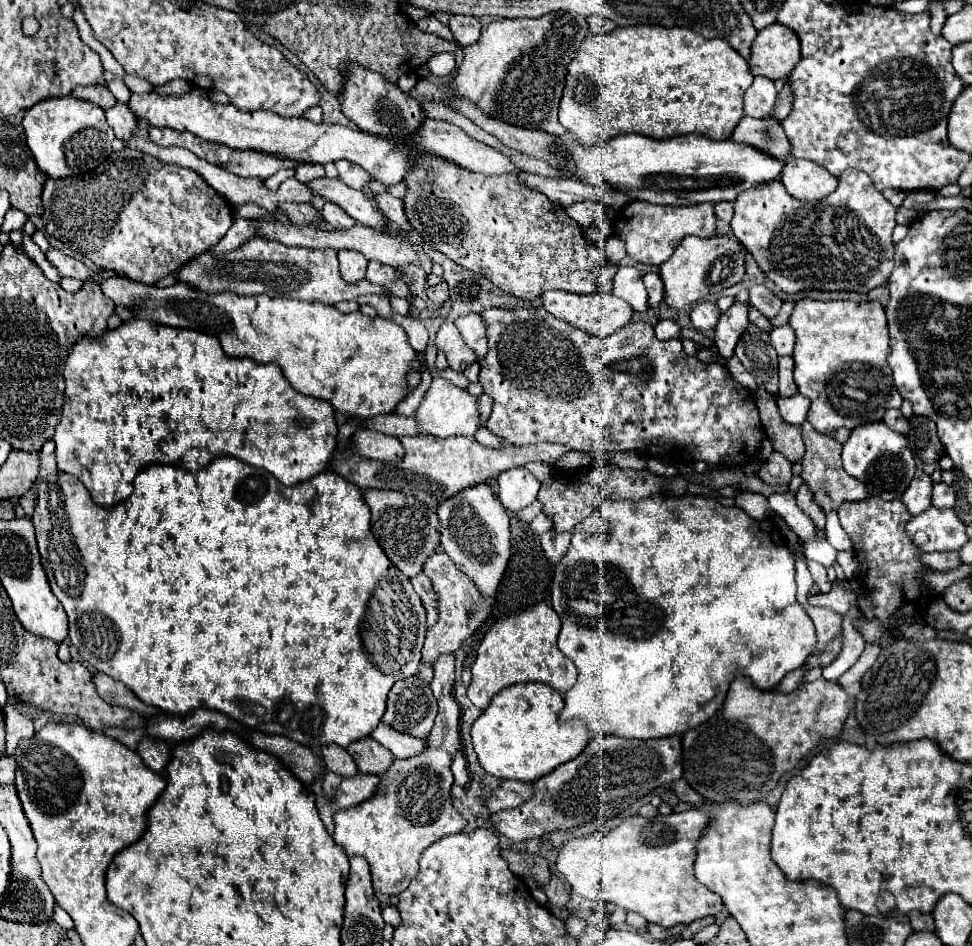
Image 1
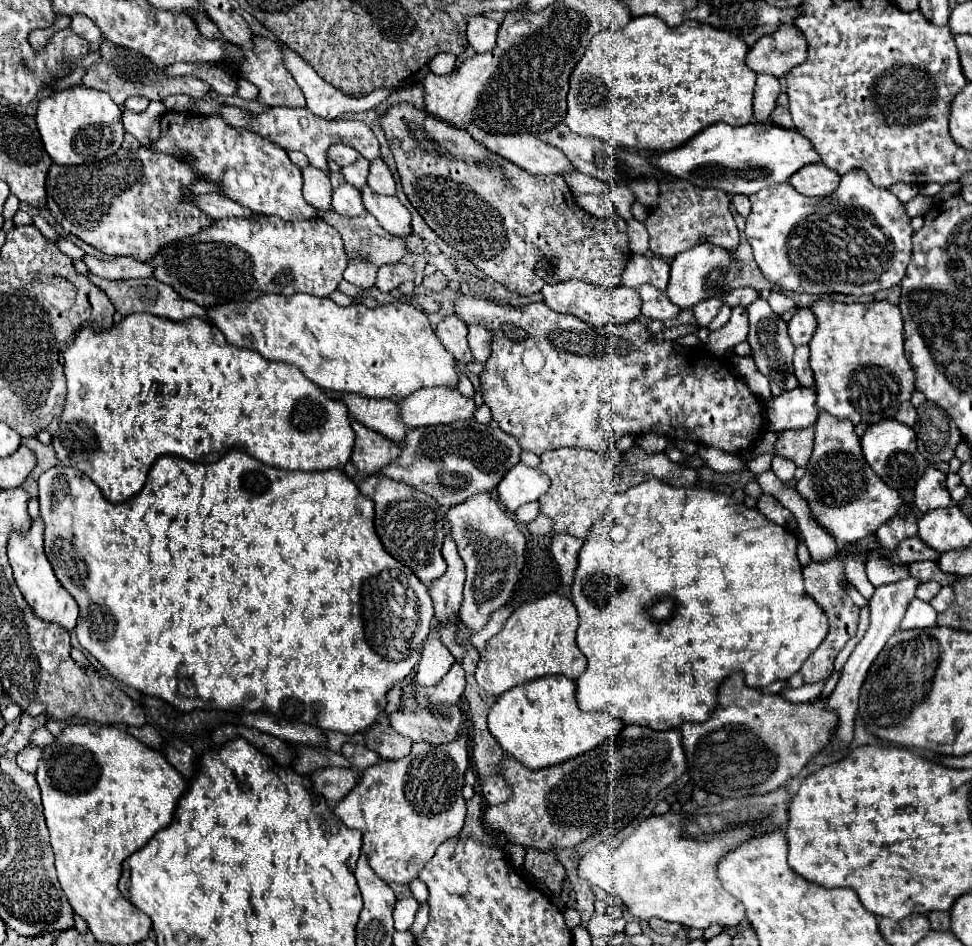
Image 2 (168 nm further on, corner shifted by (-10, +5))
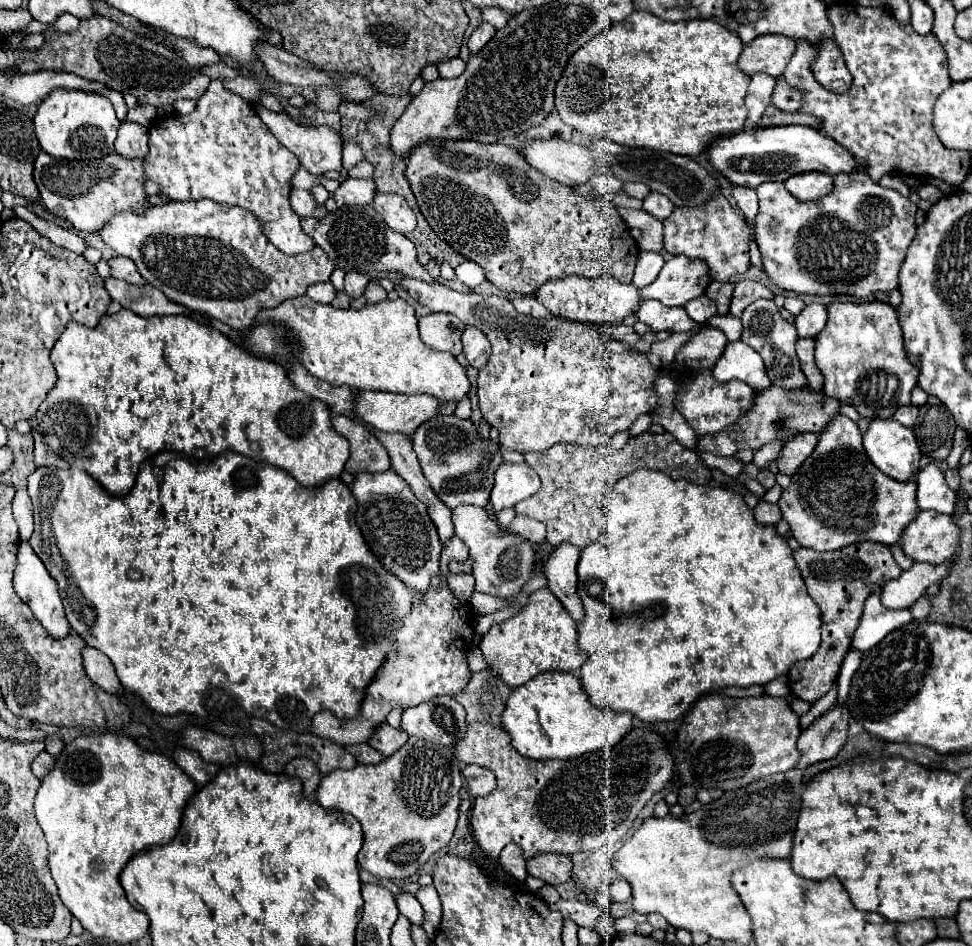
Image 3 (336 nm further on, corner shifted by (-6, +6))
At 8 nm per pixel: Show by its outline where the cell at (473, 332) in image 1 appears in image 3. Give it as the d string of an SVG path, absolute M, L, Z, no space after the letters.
M467 326L463 332L463 354L467 356L469 364L475 368L483 368L491 356L491 344L487 336L475 328Z

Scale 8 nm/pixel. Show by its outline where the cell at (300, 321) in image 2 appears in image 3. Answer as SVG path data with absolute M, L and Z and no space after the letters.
M307 296L291 298L277 308L261 310L257 320L285 320L293 328L297 340L297 358L301 364L319 380L331 386L349 386L351 390L381 390L381 392L401 392L401 394L429 394L441 402L461 402L471 384L465 376L465 368L449 352L437 352L423 344L417 332L417 316L413 306L403 300L383 300L379 304L363 306L361 310L337 310L331 304L317 304Z

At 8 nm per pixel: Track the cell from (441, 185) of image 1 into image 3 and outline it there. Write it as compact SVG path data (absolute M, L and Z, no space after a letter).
M431 140L431 142L417 146L415 152L411 152L407 156L407 180L417 198L421 214L425 216L425 220L429 222L433 232L441 240L445 240L455 252L459 252L467 260L473 260L479 266L483 266L487 280L493 282L501 292L517 292L523 296L531 296L545 282L549 282L553 278L565 278L569 274L585 276L585 278L597 278L597 276L607 274L607 276L617 278L619 282L631 282L631 278L633 278L633 268L635 268L635 262L639 256L639 248L637 248L637 242L633 240L633 236L629 234L629 226L619 216L619 210L615 210L615 206L611 206L609 200L605 200L605 198L581 196L575 188L569 188L567 184L559 184L559 182L551 180L549 176L539 174L537 168L531 168L531 164L527 164L527 160L523 160L523 154L515 146L509 146L503 142L481 144L481 142L473 142L473 140Z

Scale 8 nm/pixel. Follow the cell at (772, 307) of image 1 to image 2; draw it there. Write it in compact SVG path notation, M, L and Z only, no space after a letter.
M771 291L767 301L769 301L771 309L773 309L777 315L783 315L785 311L789 311L789 309L797 307L797 305L795 305L795 301L793 301L791 297L787 297L785 293L777 293L777 291Z

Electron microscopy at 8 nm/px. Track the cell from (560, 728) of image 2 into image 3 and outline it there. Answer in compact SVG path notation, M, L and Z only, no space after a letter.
M545 672L515 688L503 712L503 728L511 734L519 754L535 760L577 758L611 748L631 730L633 716L607 708L595 708L581 686L579 676L567 672Z

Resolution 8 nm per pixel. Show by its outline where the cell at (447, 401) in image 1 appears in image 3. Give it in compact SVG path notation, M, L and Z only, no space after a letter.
M357 392L353 396L353 412L359 416L361 422L369 424L375 430L387 432L387 434L405 434L413 436L413 432L427 420L437 414L441 406L441 400L427 396L427 394L387 394L387 392Z

